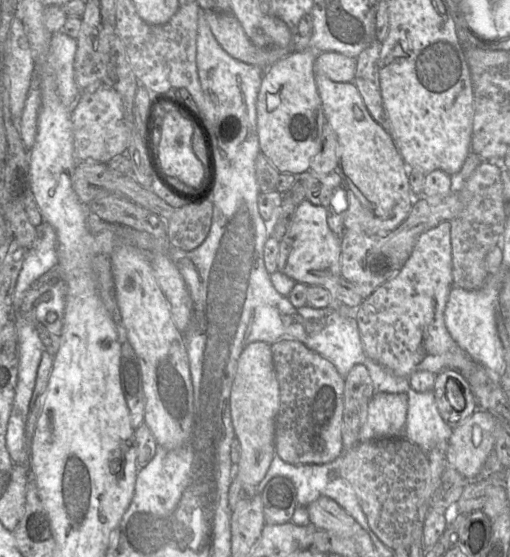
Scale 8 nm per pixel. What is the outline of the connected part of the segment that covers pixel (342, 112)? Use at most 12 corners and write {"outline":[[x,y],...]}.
{"outline":[[315,74],[338,141],[344,230],[387,234],[414,203],[408,166],[353,82]]}

